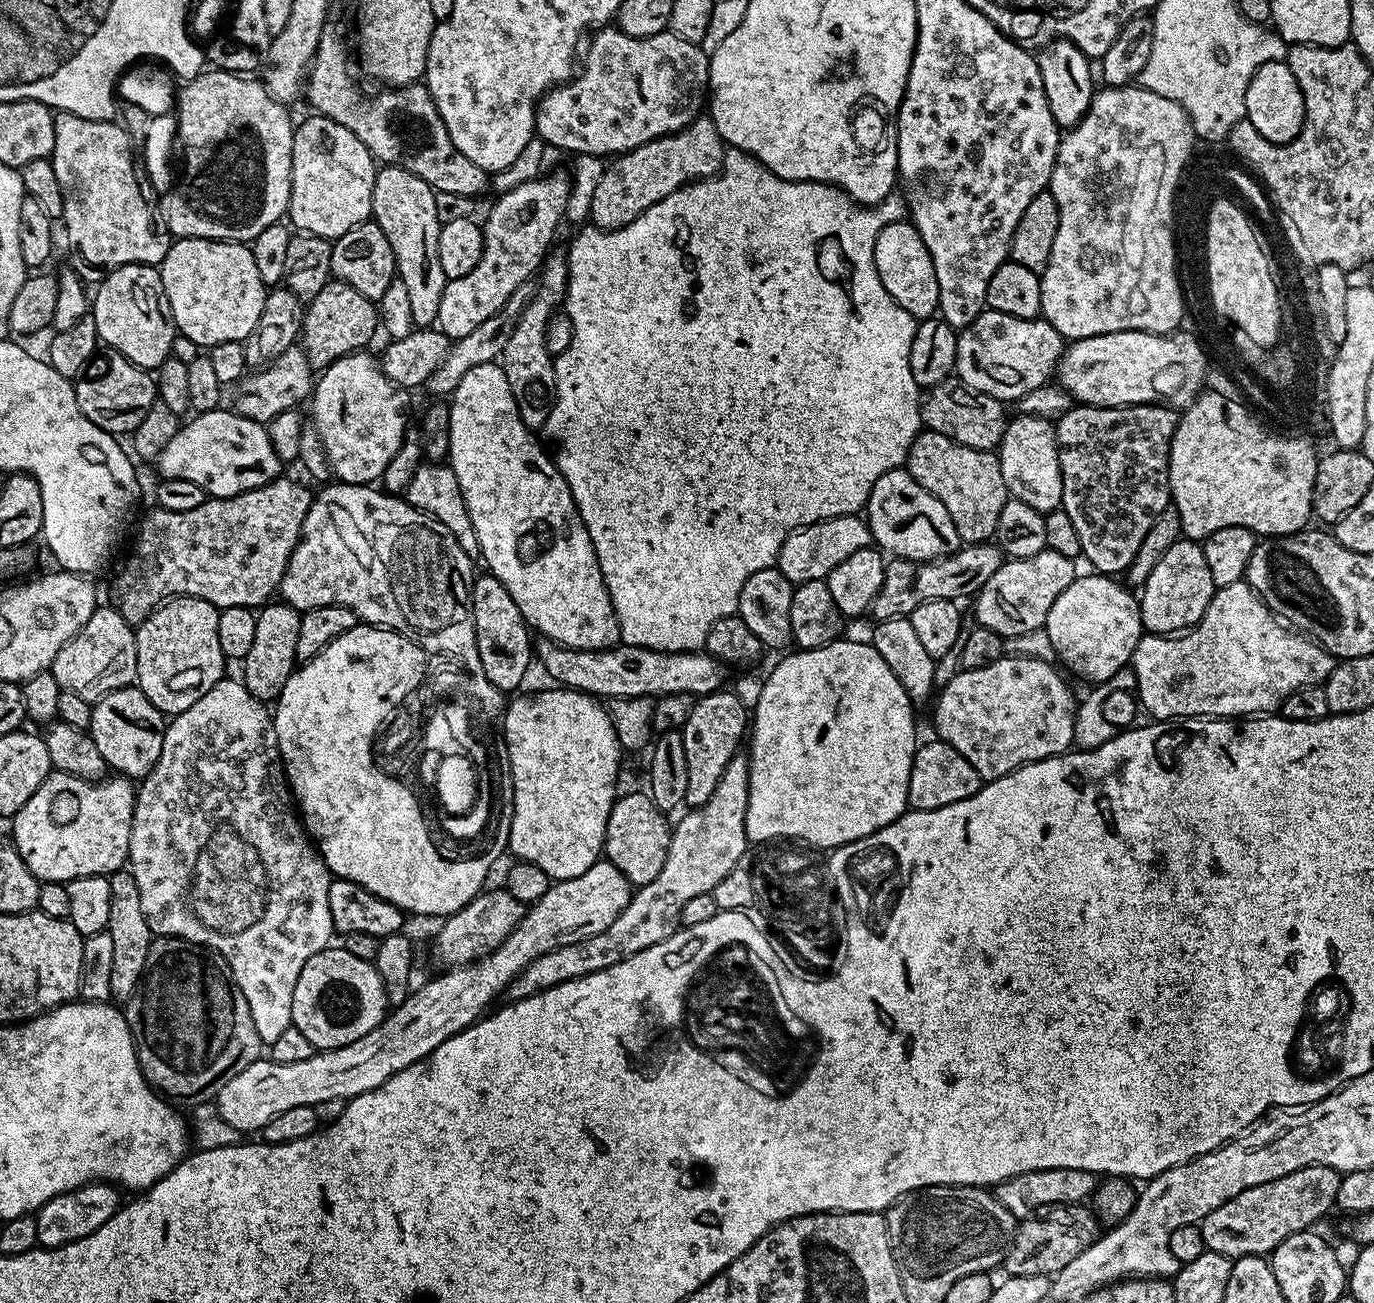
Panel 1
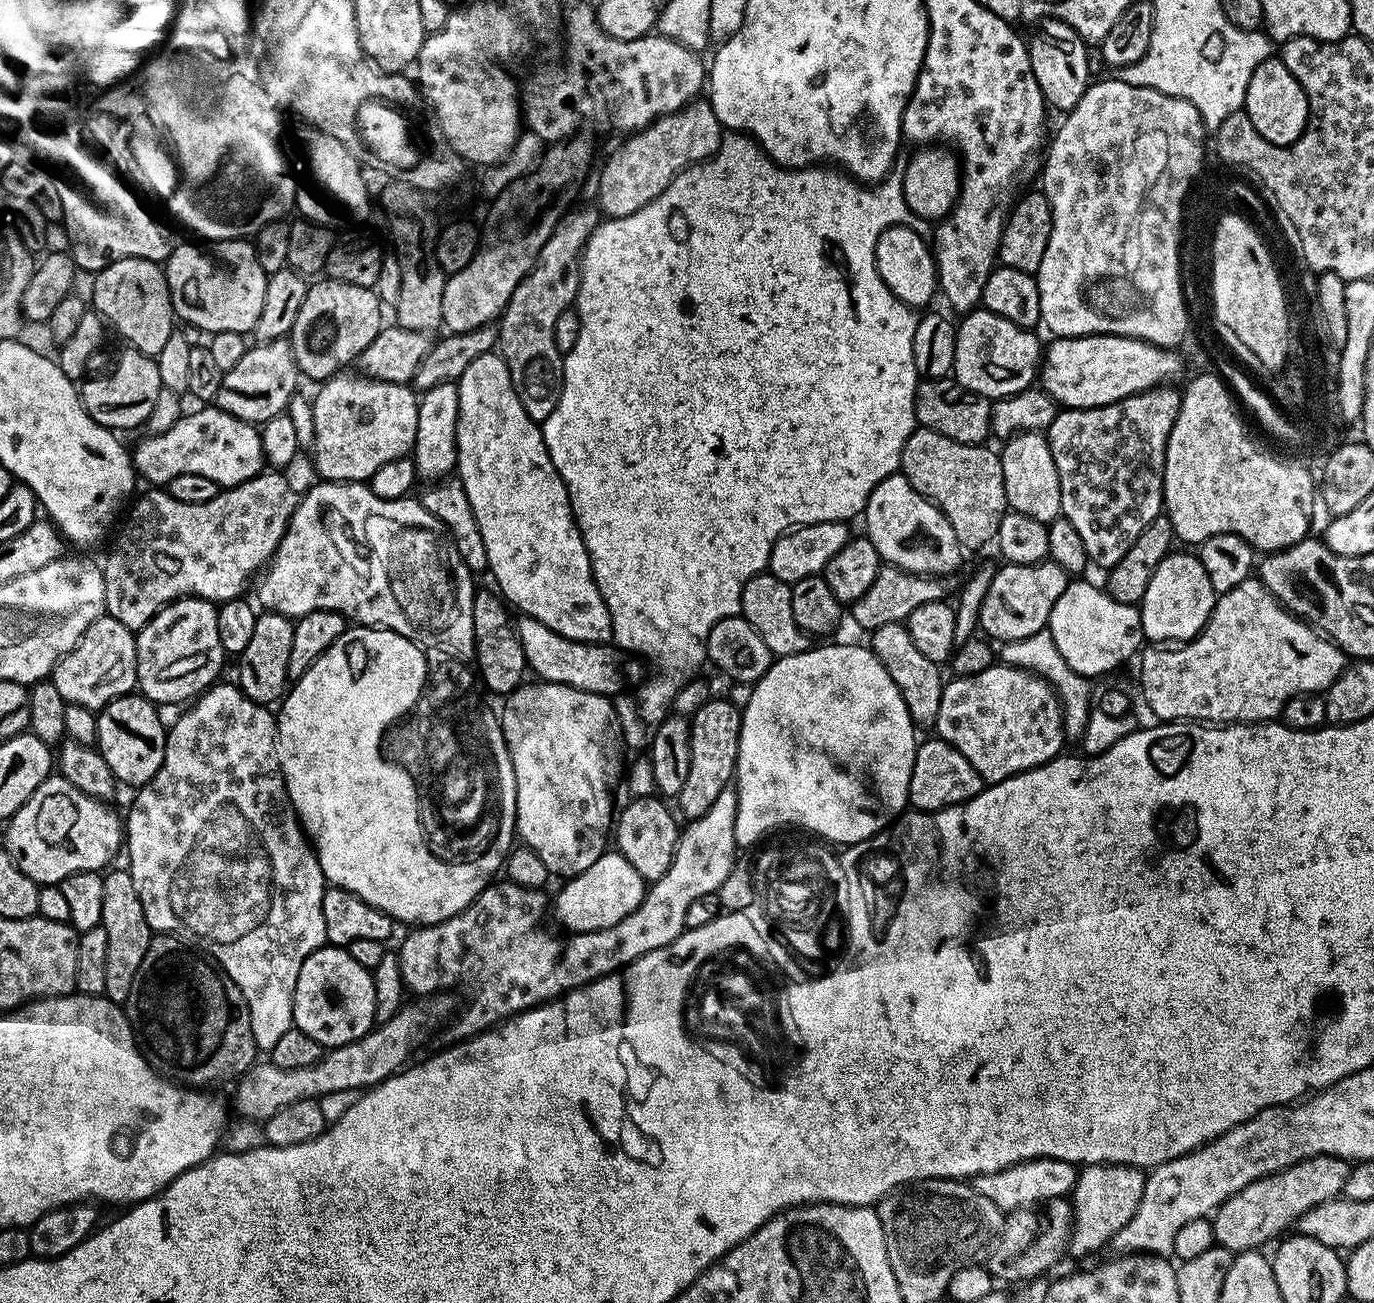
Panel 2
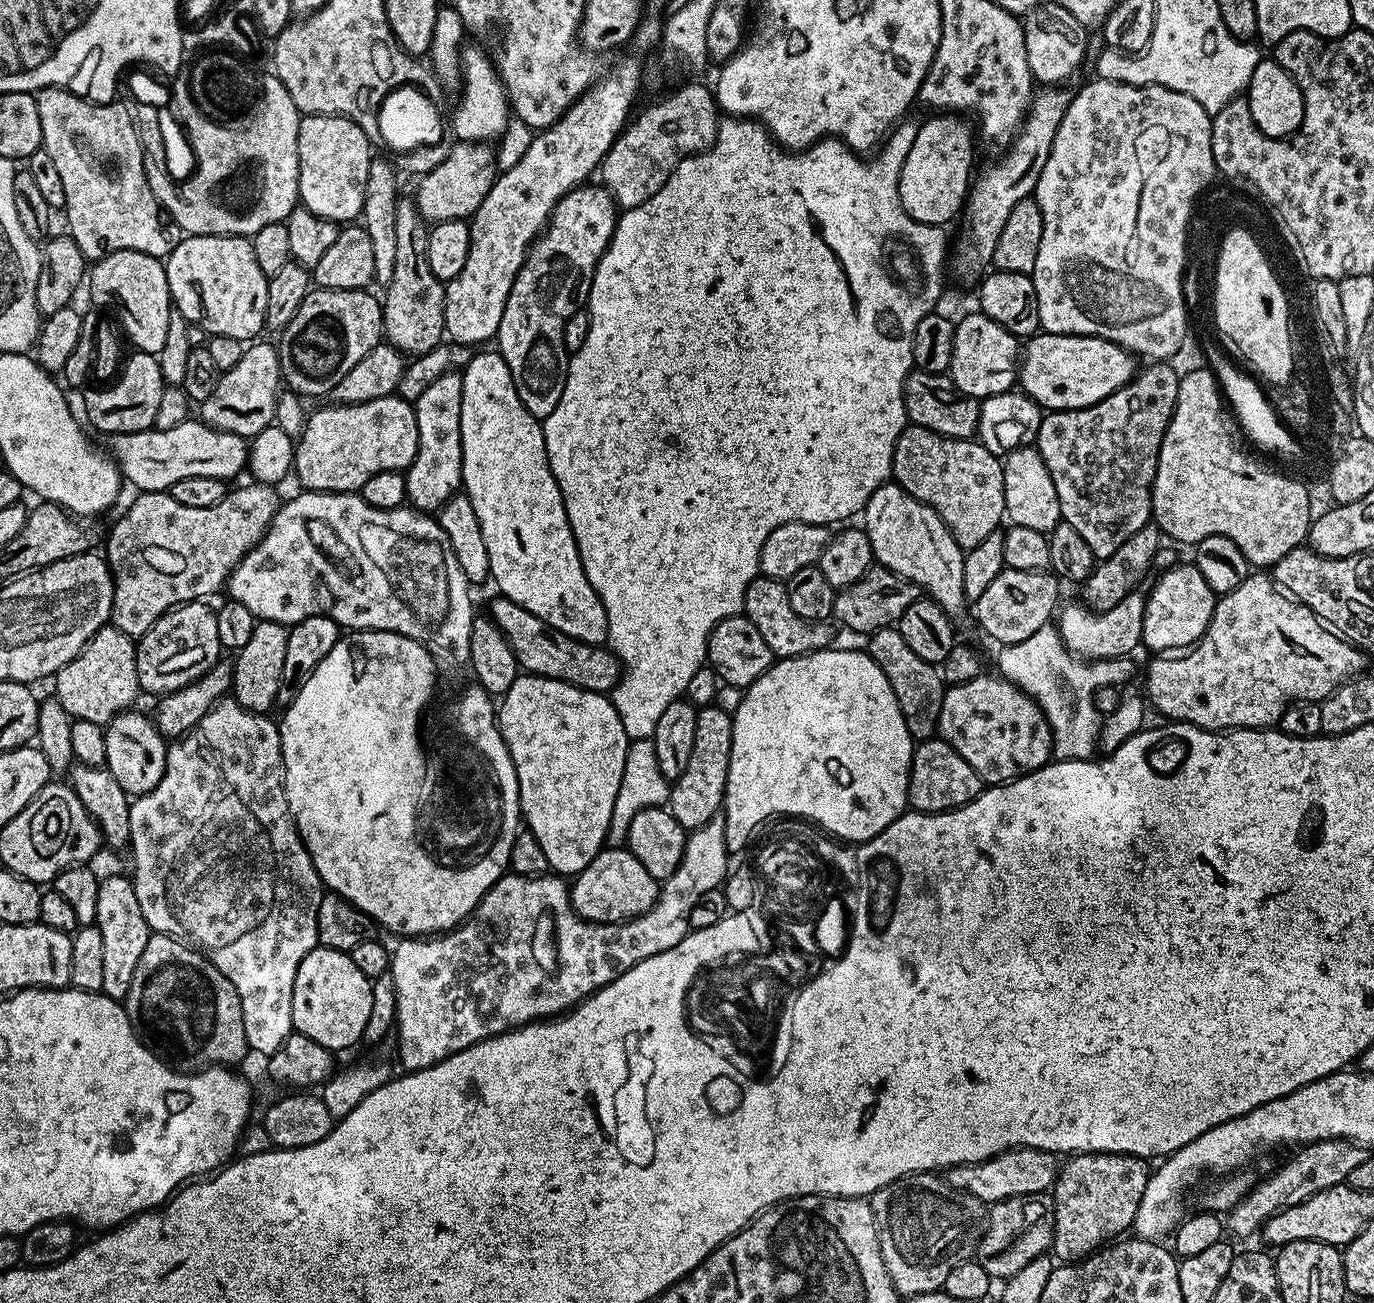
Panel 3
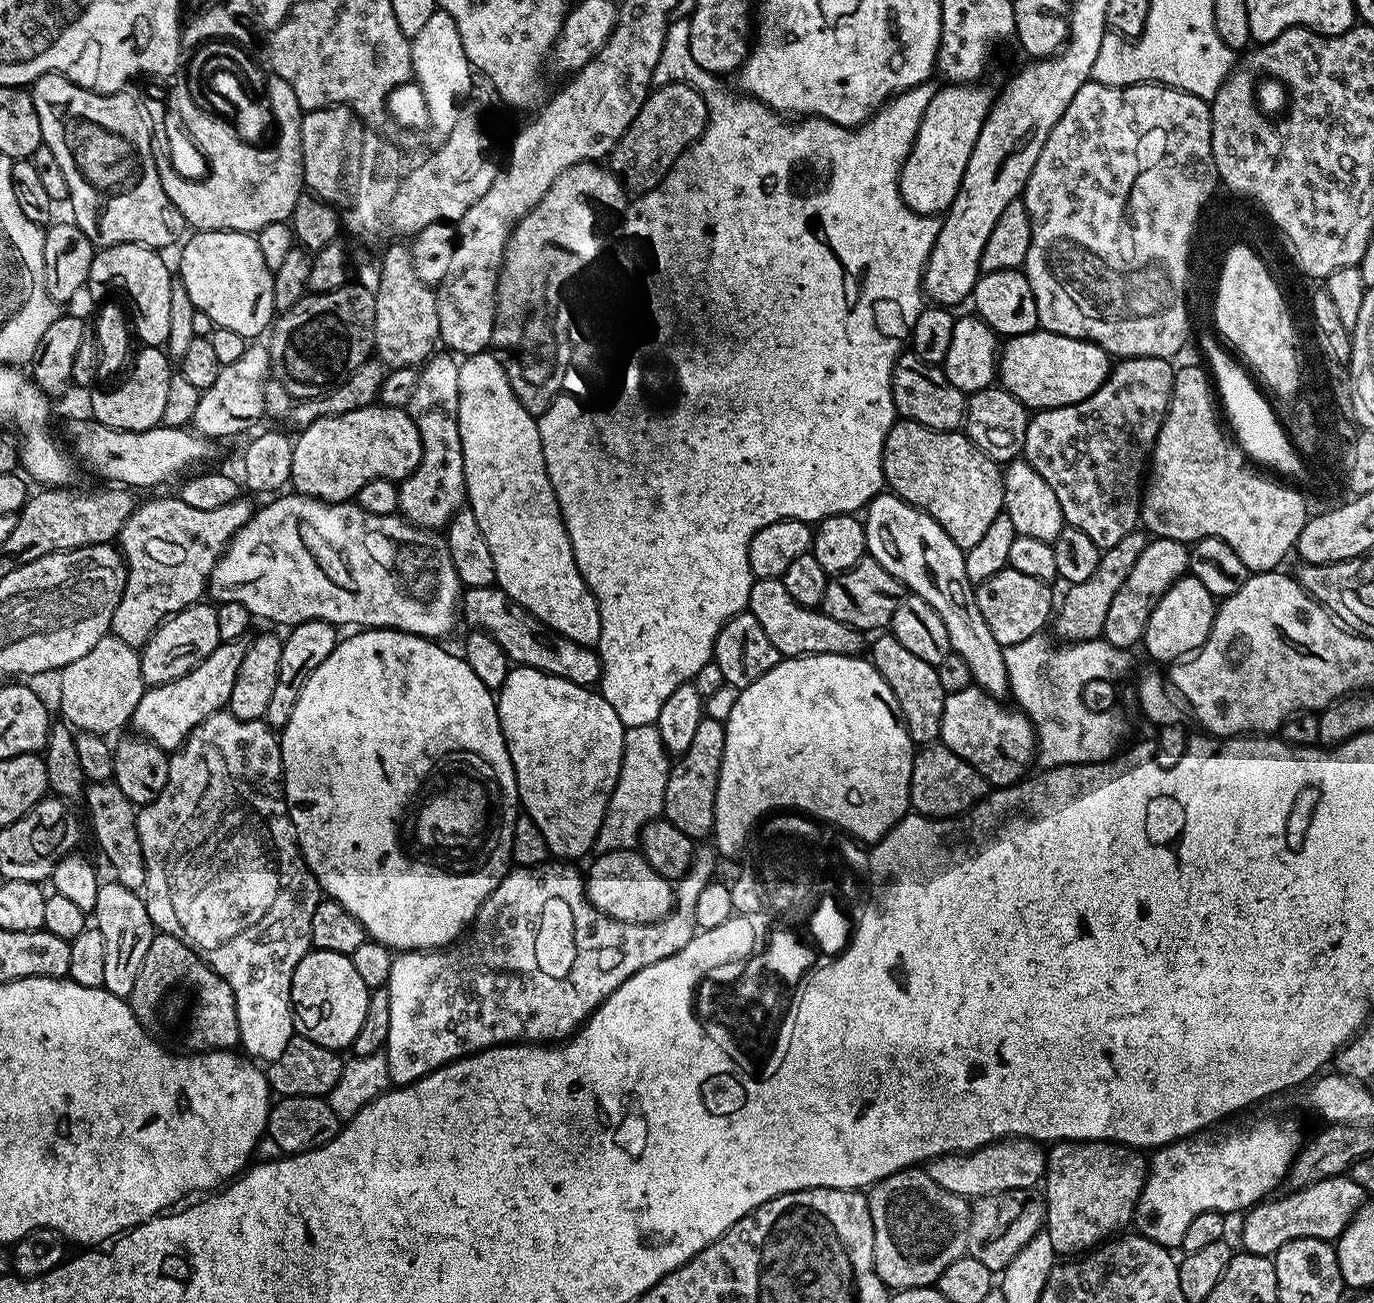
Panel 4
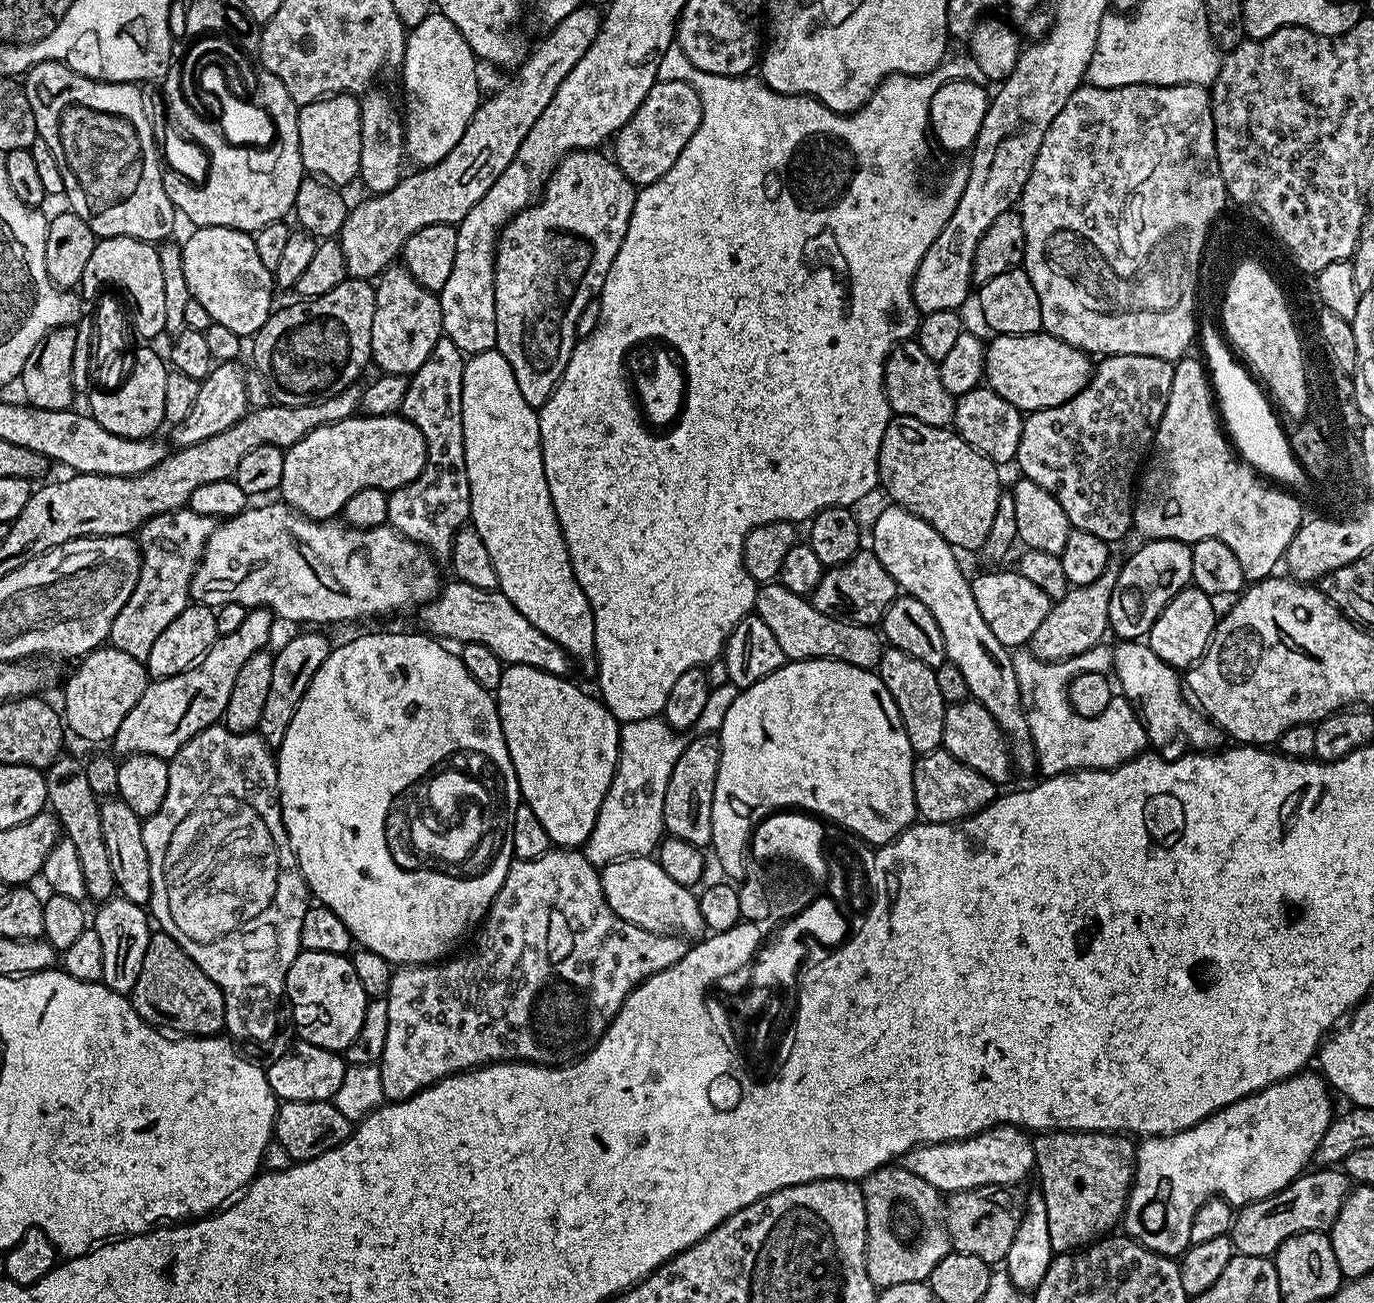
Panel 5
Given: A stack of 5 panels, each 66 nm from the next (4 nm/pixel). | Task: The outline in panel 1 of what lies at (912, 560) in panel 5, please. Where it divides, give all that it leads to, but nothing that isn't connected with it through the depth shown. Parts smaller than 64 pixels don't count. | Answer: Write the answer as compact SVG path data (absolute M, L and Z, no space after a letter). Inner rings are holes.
M901 466L882 474L870 490L866 505L866 523L872 531L873 541L885 553L902 560L937 560L950 555L961 547L958 530L954 530L954 518L950 518L946 506L930 494Z

